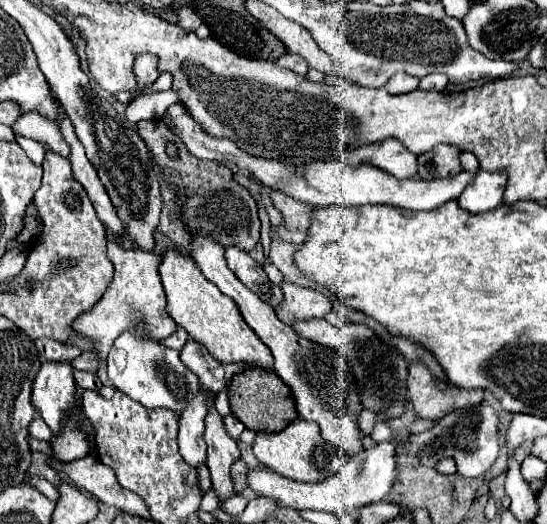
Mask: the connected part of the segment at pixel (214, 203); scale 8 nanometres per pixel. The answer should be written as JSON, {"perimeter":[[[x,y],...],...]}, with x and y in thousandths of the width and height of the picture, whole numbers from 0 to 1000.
{"perimeter":[[[291,225],[250,233],[250,256],[261,263],[280,305],[294,321],[291,332],[298,347],[313,355],[324,412],[342,443],[349,443],[353,450],[375,443],[408,473],[433,469],[448,481],[466,473],[477,439],[470,385],[448,355],[426,344],[426,328],[415,317],[386,305],[364,305],[346,294],[346,286],[338,286],[338,275]]]}

